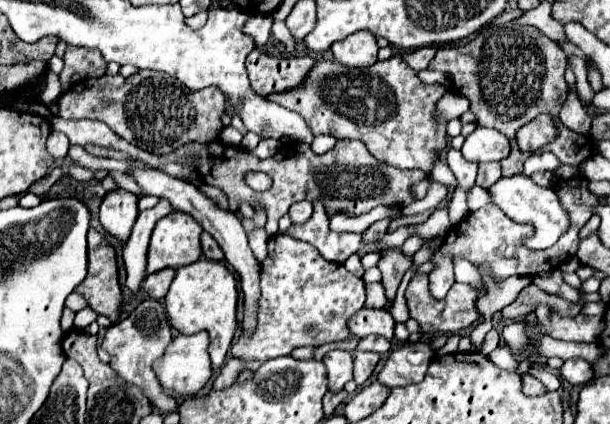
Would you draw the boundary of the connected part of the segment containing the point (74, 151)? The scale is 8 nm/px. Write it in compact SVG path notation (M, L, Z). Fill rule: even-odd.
M70 145L68 155L81 167L92 171L107 169L109 171L117 170L125 173L130 170L130 166L125 161L94 157L79 145Z

